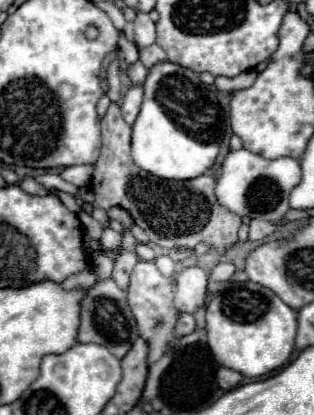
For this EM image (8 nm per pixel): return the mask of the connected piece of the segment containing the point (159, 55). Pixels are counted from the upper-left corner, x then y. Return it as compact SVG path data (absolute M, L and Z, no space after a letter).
M141 51L139 53L139 59L149 69L151 63L157 63L159 59L167 59L167 55L165 55L165 51Z

